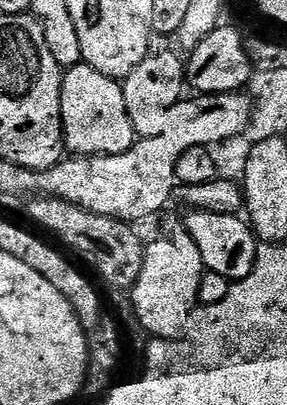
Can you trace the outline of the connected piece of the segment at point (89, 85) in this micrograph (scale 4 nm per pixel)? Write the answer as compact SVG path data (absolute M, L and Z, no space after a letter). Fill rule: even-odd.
M87 61L69 66L60 84L64 143L72 153L124 151L138 138L138 129L130 121L124 88L111 74Z

